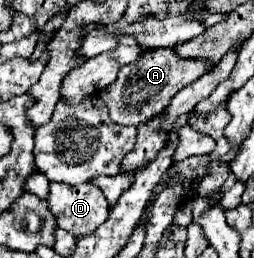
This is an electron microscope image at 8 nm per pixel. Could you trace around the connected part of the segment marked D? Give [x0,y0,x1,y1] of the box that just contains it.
[48,181,110,237]

